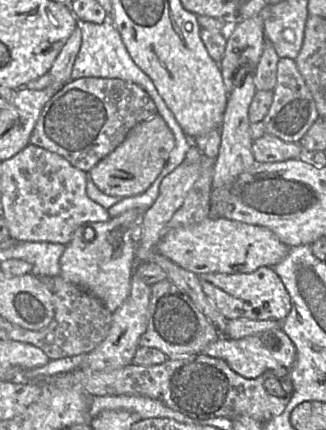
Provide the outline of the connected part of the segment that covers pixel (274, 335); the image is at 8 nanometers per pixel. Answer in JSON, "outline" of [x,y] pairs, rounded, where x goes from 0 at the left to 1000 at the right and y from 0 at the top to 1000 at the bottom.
{"outline":[[[837,763],[739,788],[675,781],[644,798],[623,823],[687,837],[727,870],[758,881],[782,881],[816,863],[837,863],[856,881],[883,872],[905,837],[905,802],[865,763]]]}

